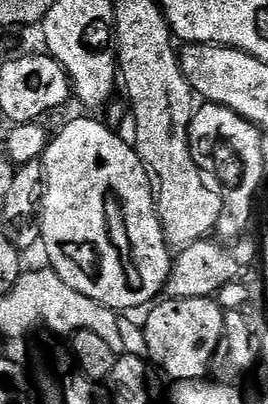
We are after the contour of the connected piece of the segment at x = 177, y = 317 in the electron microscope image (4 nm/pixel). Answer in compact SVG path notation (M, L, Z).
M165 298L149 312L143 321L148 361L177 382L196 382L199 376L208 375L227 317L221 303L213 298Z

